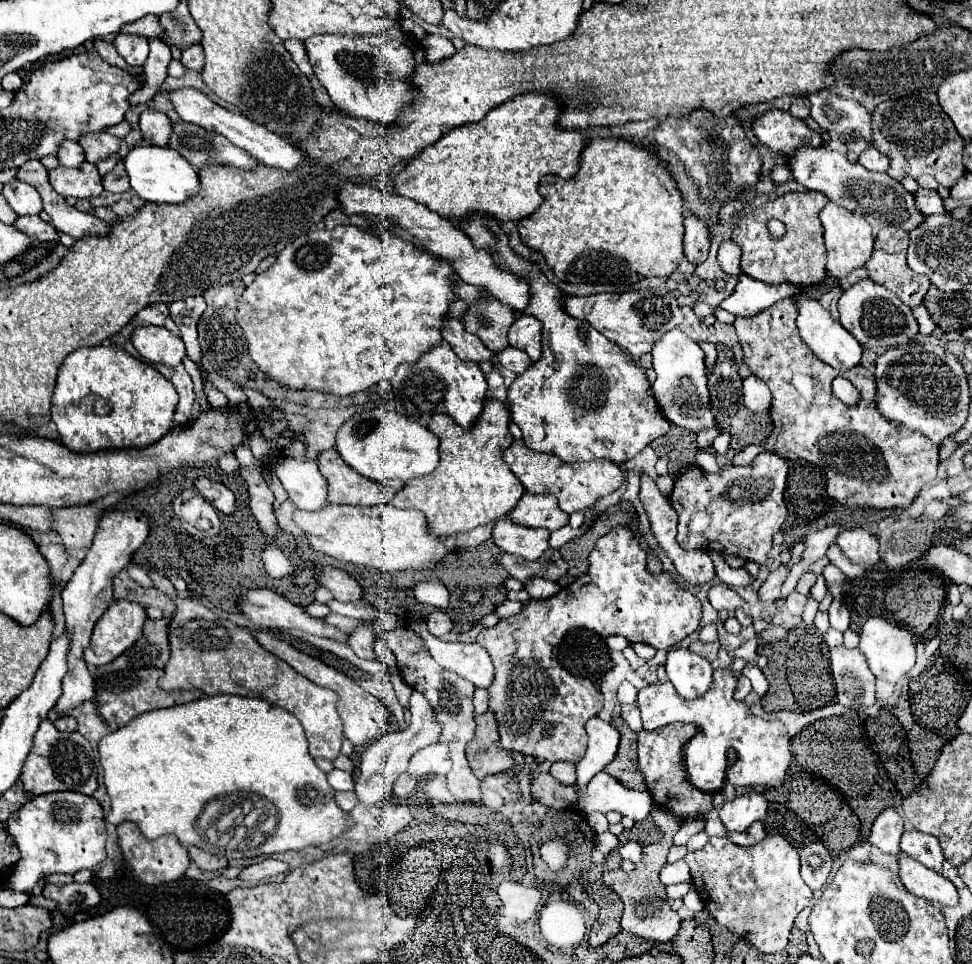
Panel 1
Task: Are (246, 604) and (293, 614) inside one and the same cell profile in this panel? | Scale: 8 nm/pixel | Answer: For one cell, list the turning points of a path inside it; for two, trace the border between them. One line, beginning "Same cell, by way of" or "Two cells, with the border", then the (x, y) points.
Same cell, by way of (261, 611)

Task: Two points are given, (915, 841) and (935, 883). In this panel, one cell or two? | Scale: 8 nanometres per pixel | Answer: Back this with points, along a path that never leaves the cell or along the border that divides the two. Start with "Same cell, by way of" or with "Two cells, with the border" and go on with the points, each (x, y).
Two cells, with the border (900, 850), (905, 852), (906, 856), (911, 856), (914, 860), (920, 861), (925, 867), (939, 872)

